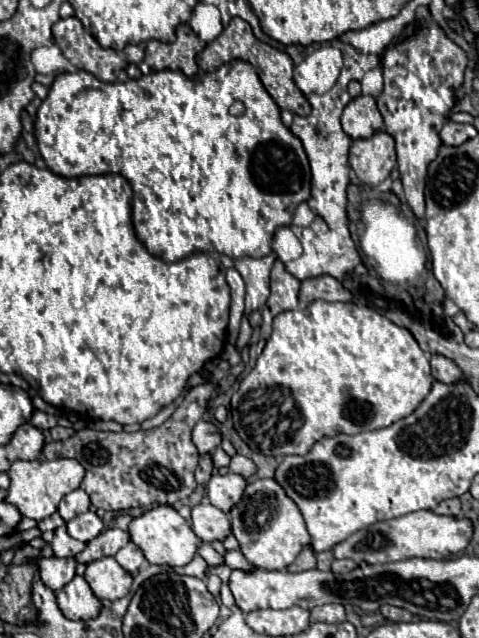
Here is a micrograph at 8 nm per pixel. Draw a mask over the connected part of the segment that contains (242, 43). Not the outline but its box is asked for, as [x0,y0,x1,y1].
[196,18,310,116]

